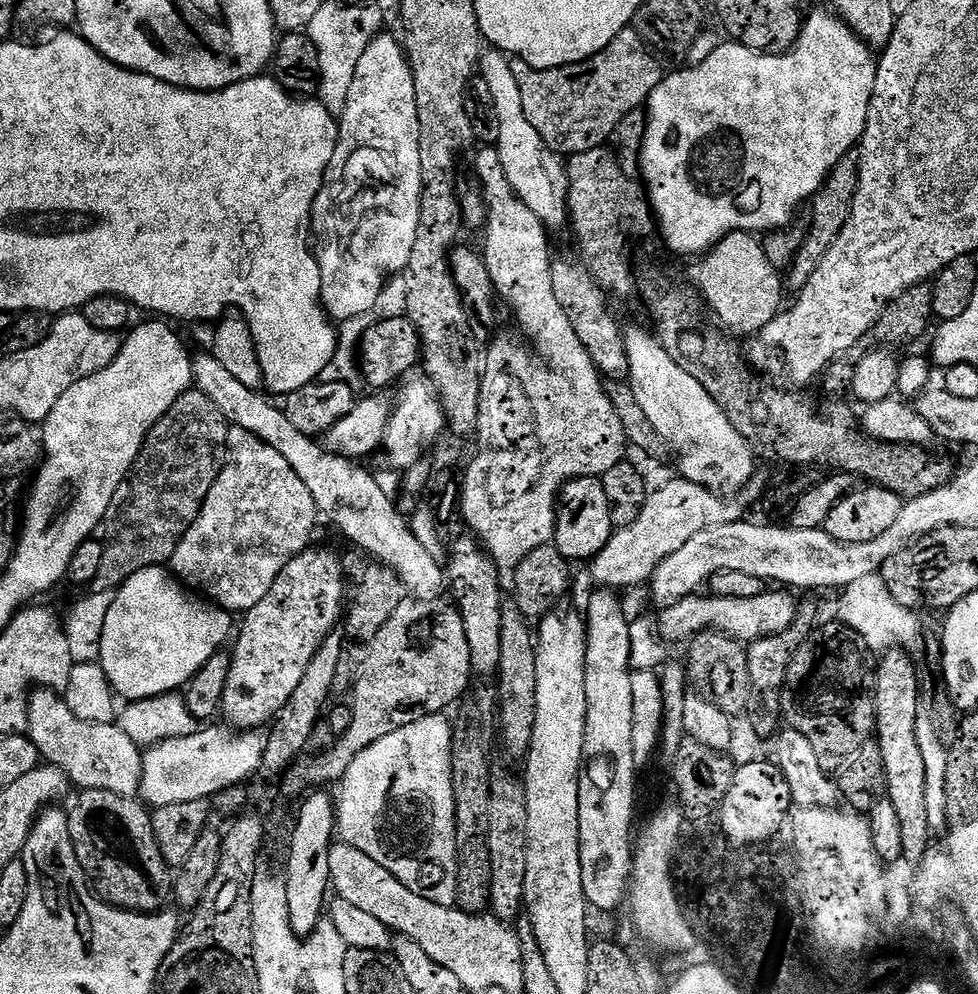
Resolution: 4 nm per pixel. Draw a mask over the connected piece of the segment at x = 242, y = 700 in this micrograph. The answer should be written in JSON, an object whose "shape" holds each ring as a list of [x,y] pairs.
{"shape":[[[316,547],[299,552],[274,578],[270,594],[243,613],[244,625],[239,625],[236,648],[231,649],[232,665],[222,709],[222,716],[233,729],[260,730],[275,720],[302,682],[318,646],[341,623],[346,608],[344,568],[334,553]]]}

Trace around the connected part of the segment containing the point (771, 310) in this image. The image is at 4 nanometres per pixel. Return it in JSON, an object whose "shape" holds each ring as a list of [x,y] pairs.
{"shape":[[[731,232],[693,264],[690,280],[707,311],[709,308],[732,332],[755,337],[785,307],[781,269],[770,266],[763,243],[751,232]]]}

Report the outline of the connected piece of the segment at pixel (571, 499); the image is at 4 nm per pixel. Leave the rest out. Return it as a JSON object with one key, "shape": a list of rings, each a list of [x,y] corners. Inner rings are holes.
{"shape":[[[583,476],[565,484],[560,490],[556,510],[556,549],[569,562],[591,562],[610,542],[613,534],[610,501],[606,499],[604,482],[598,476]]]}

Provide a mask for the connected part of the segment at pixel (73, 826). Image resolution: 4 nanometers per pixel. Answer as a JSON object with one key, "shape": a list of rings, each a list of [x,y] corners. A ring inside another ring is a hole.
{"shape":[[[86,788],[79,795],[80,801],[68,812],[70,838],[74,842],[74,854],[96,895],[104,903],[112,905],[113,908],[122,908],[126,912],[155,914],[167,909],[174,896],[174,872],[166,858],[162,858],[162,850],[158,850],[152,812],[139,799],[110,794],[110,790]]]}

